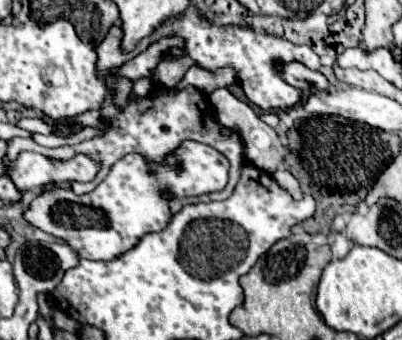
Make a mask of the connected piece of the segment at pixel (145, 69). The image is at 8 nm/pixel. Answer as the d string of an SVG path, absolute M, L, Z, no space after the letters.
M162 38L158 40L156 44L152 44L144 54L136 56L134 60L130 60L128 64L124 64L120 70L116 70L114 74L122 74L130 80L138 80L138 78L146 78L146 76L152 76L154 68L158 66L160 58L162 58L162 52L166 52L168 48L172 46L178 46L178 48L184 48L184 40L182 38Z

